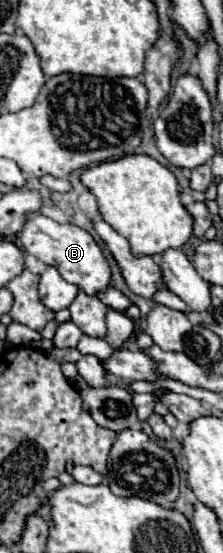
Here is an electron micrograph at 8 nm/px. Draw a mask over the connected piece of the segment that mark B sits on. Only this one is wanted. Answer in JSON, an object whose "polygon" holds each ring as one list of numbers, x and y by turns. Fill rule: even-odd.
{"polygon":[[30,212,30,216,26,216,26,224,18,234,18,238,26,252,34,254,48,266,54,266,64,280,76,284,86,294,96,294,110,286,110,266,102,250,86,230,74,224,58,224,52,218,44,216,42,212]]}

